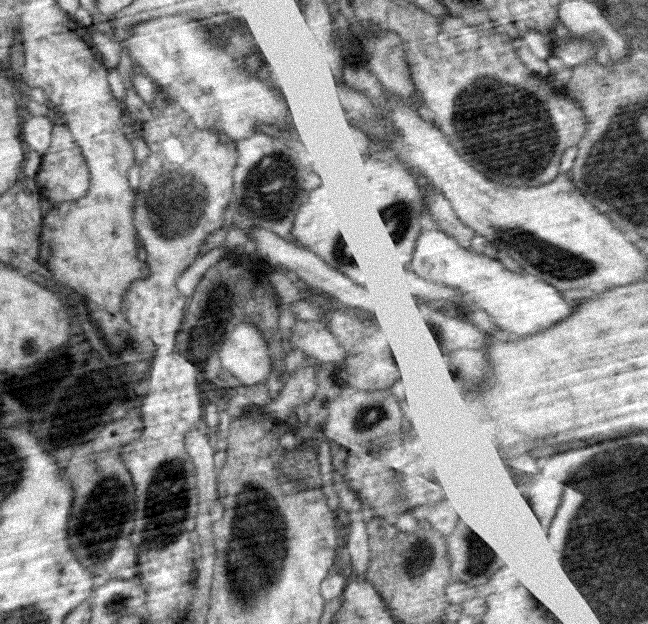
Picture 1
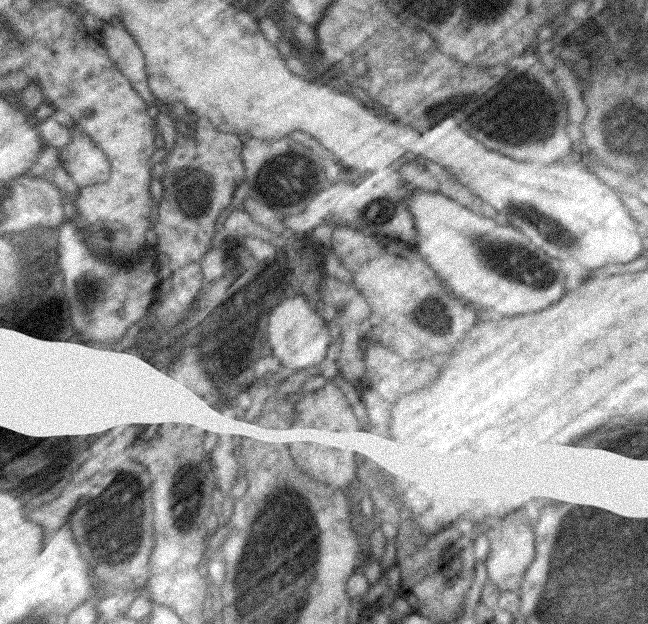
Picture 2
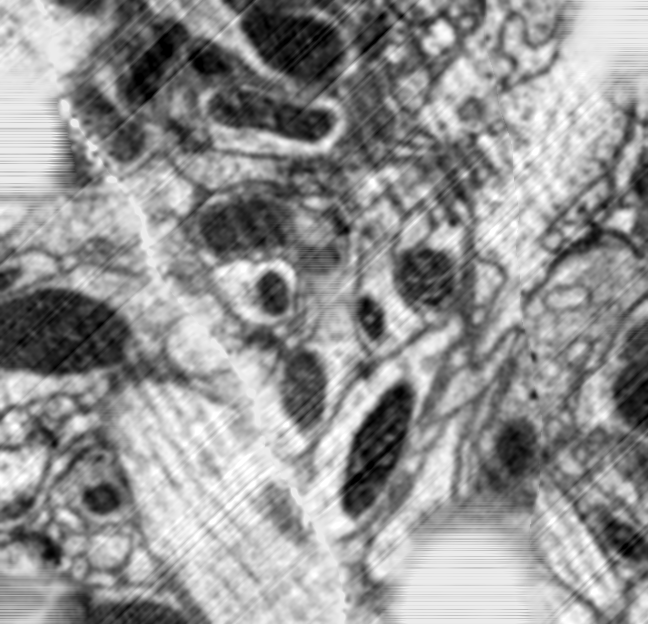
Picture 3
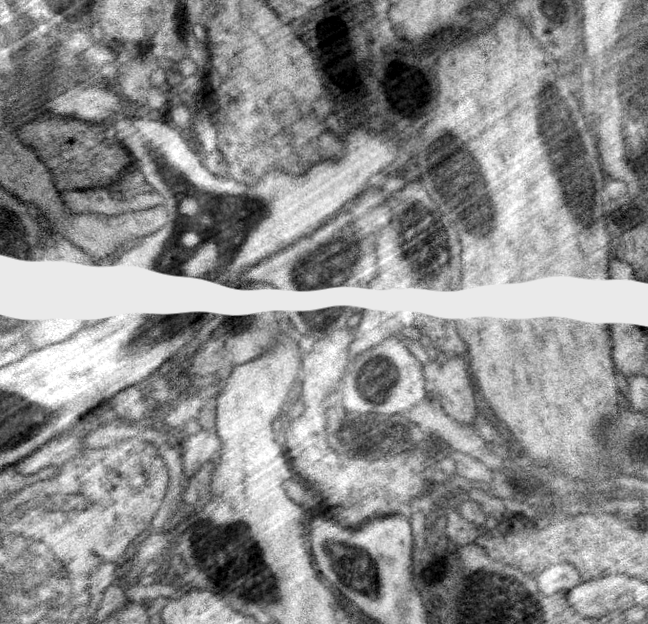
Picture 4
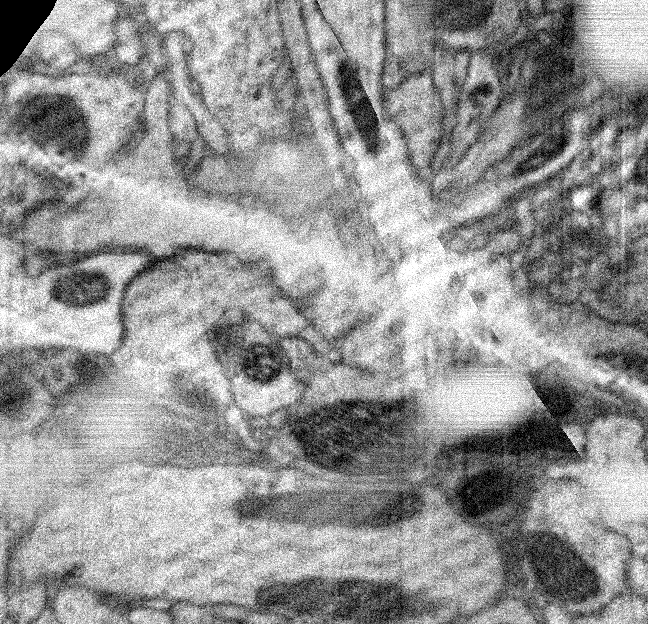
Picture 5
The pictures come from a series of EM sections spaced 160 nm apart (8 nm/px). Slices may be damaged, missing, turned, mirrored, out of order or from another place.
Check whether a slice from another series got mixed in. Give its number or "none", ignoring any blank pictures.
none

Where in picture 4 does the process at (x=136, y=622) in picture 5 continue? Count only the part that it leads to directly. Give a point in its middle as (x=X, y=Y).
(x=644, y=398)

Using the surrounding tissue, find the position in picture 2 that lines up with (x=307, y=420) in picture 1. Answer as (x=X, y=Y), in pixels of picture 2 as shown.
(x=360, y=395)

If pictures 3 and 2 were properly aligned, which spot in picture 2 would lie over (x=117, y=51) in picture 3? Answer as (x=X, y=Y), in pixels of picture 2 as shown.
(x=6, y=510)

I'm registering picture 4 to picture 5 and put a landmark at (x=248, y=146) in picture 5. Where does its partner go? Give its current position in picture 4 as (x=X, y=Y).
(x=180, y=465)

